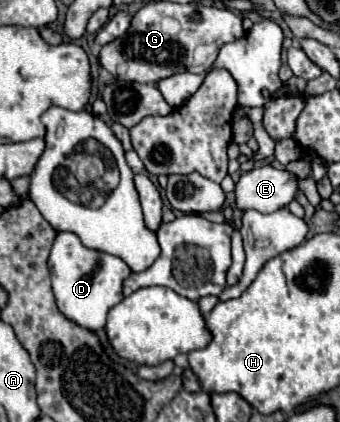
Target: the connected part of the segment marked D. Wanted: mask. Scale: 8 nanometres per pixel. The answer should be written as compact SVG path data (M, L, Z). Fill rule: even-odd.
M58 232L50 251L50 274L56 306L74 324L100 332L106 326L106 316L112 306L116 306L122 296L122 282L130 276L128 264L112 254L86 248L80 238L72 232Z

